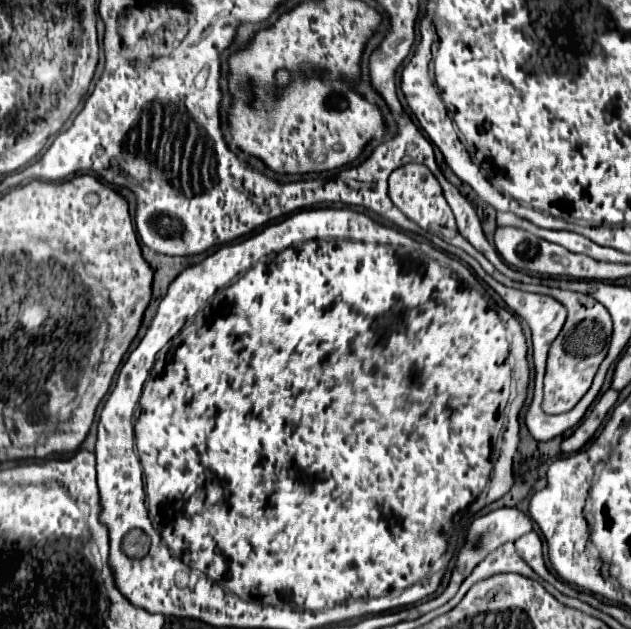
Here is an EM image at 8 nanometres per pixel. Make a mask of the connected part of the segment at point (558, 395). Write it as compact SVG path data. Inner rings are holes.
M522 284L522 290L552 296L558 302L562 302L568 310L566 324L550 346L546 376L544 376L544 402L542 402L542 410L546 414L568 412L588 392L592 378L608 352L608 344L610 344L610 336L612 336L612 318L610 318L608 310L600 302L596 302L590 294L578 294L578 292L570 292L570 290L534 286L534 284Z

